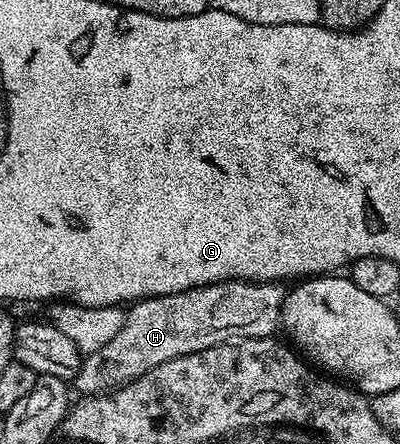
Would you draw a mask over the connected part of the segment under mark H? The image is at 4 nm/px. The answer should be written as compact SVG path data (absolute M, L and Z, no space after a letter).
M227 279L221 283L186 289L182 293L139 300L123 312L118 333L114 333L114 337L110 337L110 341L106 341L102 349L89 351L83 356L74 387L84 397L104 395L142 377L142 373L150 373L150 369L154 369L154 365L162 365L162 361L174 361L174 357L186 357L214 345L235 343L241 339L266 339L275 336L281 326L280 314L284 308L286 291L282 288L280 283L247 283L245 279Z

